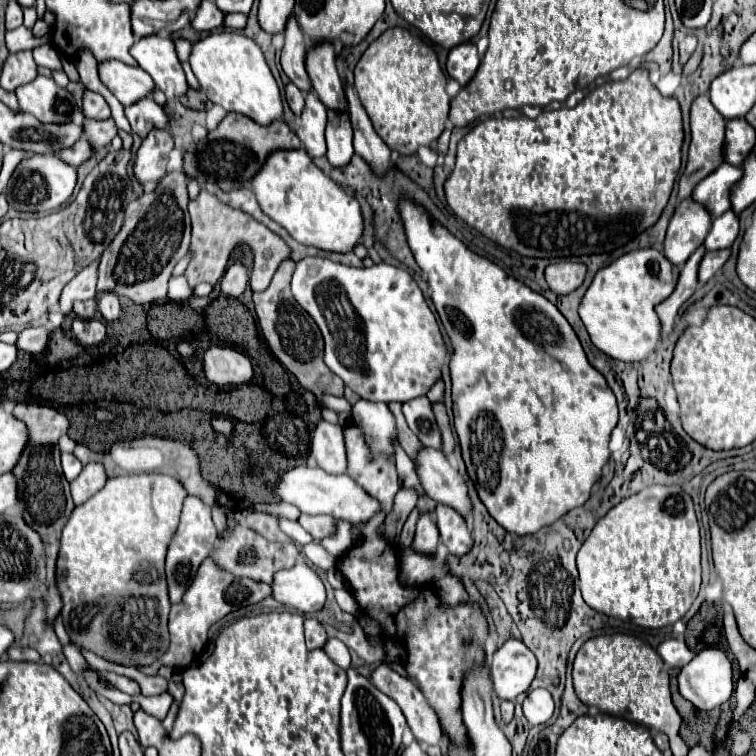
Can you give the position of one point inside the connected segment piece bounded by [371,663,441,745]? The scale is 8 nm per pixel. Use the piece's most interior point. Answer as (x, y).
(421, 718)

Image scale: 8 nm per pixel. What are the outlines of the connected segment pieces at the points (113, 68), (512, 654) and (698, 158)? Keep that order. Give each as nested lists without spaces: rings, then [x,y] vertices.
[[[121,61],[101,63],[99,75],[101,81],[109,87],[109,91],[121,101],[123,107],[129,107],[155,91],[155,83],[143,69],[129,67]]]
[[[507,639],[491,657],[493,689],[501,699],[515,699],[535,679],[537,659],[521,639]]]
[[[699,95],[693,105],[691,105],[691,143],[689,143],[689,153],[687,153],[687,167],[679,179],[679,201],[687,199],[693,191],[693,187],[713,173],[721,163],[723,163],[723,139],[725,139],[725,119],[715,111],[707,95]]]

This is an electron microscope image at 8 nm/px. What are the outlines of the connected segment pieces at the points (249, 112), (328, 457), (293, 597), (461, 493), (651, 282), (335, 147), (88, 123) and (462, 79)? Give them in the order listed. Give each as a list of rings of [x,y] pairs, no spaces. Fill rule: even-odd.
[[[237,31],[209,33],[191,47],[191,69],[199,79],[199,89],[209,101],[221,105],[225,111],[235,111],[251,117],[261,125],[269,125],[283,117],[283,105],[277,81],[263,57],[261,47]]]
[[[321,421],[313,433],[311,455],[317,459],[317,465],[325,473],[335,473],[335,475],[343,473],[347,469],[347,459],[345,459],[345,443],[341,427]]]
[[[297,561],[291,569],[277,571],[271,587],[275,601],[303,613],[321,611],[327,599],[323,581],[305,561]]]
[[[421,447],[415,455],[415,471],[419,473],[423,491],[433,501],[453,507],[463,517],[469,515],[471,501],[467,497],[467,485],[439,449]]]
[[[637,249],[599,269],[579,305],[579,317],[597,349],[619,361],[643,361],[657,349],[659,319],[655,305],[677,285],[675,265],[657,249]]]
[[[329,111],[327,121],[327,159],[333,167],[349,165],[353,153],[353,131],[347,113],[333,113]]]
[[[83,119],[83,135],[87,137],[87,141],[91,141],[91,145],[95,145],[95,151],[109,145],[111,139],[117,135],[117,127],[113,123],[113,119],[109,121],[91,121],[91,119]]]
[[[473,43],[455,45],[449,51],[445,69],[453,79],[457,79],[461,83],[461,87],[471,81],[477,67],[479,67],[479,53],[477,53],[477,47]]]

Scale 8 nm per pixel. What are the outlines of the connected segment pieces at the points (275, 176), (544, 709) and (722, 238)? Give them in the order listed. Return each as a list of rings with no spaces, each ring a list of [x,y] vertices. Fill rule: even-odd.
[[[277,149],[271,153],[263,163],[263,169],[251,179],[251,191],[255,193],[261,211],[285,227],[301,245],[347,253],[361,239],[363,217],[357,199],[331,181],[303,149]]]
[[[533,689],[523,701],[523,713],[531,725],[543,725],[553,717],[555,703],[547,689]]]
[[[733,211],[723,213],[721,217],[713,219],[713,225],[709,229],[709,235],[705,237],[703,247],[707,251],[719,251],[719,249],[727,249],[731,247],[731,243],[735,241],[739,233],[739,221],[737,215]]]

